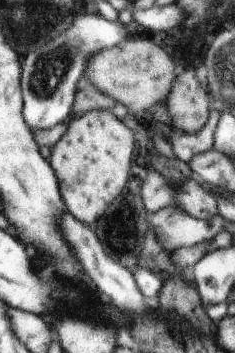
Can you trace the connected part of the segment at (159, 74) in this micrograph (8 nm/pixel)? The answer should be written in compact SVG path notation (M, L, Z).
M133 36L121 46L103 49L91 56L86 77L98 91L127 107L129 113L146 111L171 93L172 79L176 75L172 73L170 58L162 47L154 45L150 39Z

